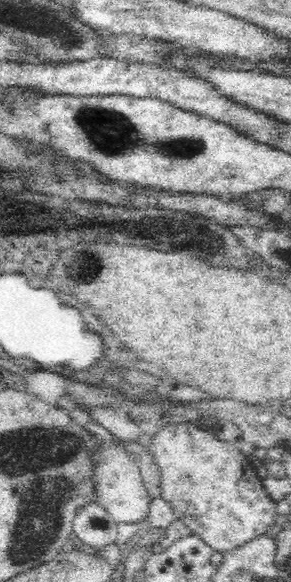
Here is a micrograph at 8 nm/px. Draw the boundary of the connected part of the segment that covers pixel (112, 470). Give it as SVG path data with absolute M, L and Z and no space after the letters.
M104 442L104 450L98 454L95 464L95 493L97 502L100 503L108 514L117 523L126 524L144 523L149 515L151 500L148 489L145 487L141 470L134 464L132 458L127 454L125 447L115 442Z

